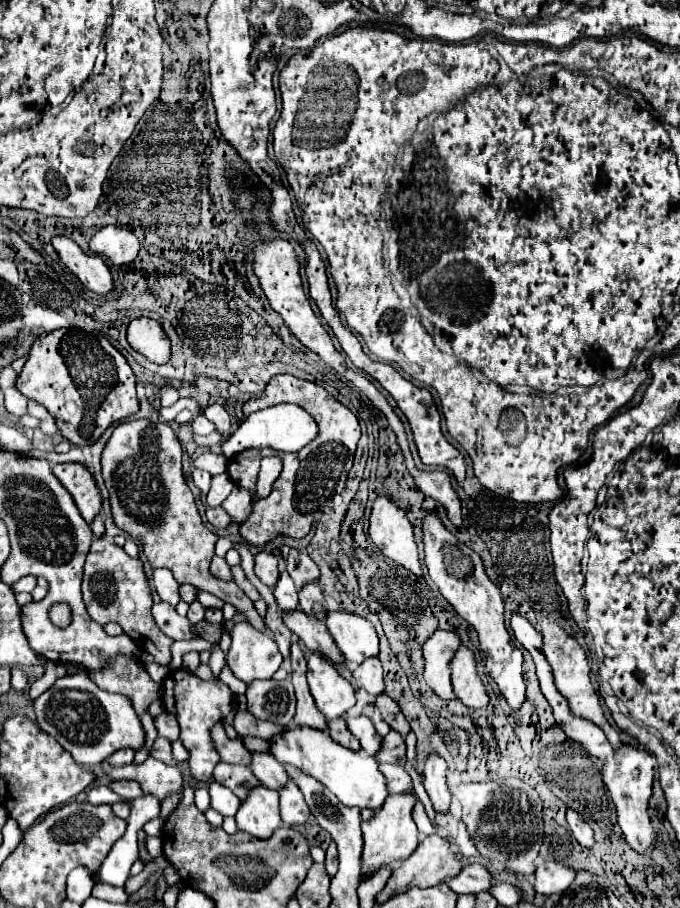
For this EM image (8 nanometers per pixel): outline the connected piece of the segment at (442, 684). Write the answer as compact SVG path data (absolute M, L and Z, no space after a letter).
M435 630L433 636L423 644L425 656L425 682L433 688L433 692L445 700L455 698L451 680L449 680L449 664L461 646L461 636L451 630Z

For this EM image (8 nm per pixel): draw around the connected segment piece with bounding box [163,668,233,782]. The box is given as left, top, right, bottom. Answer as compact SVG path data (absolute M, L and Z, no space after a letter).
M185 669L177 670L169 675L163 684L163 704L165 710L177 716L177 722L181 726L181 736L179 740L189 752L189 772L195 782L211 782L213 778L213 768L219 762L219 754L211 742L209 728L215 722L221 722L231 710L233 710L233 692L229 686L225 686L219 678L213 682L199 680Z

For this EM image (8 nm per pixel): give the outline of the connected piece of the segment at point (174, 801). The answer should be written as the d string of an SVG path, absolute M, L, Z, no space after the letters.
M173 792L173 796L169 796L169 798L165 798L165 800L161 802L161 818L163 818L163 820L177 808L179 800L181 800L181 792Z

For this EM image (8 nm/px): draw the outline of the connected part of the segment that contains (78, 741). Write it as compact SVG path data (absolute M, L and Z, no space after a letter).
M85 674L59 678L33 706L41 730L53 736L79 764L101 764L115 750L127 746L137 750L145 742L139 716L133 704L129 704L129 698L101 690Z

